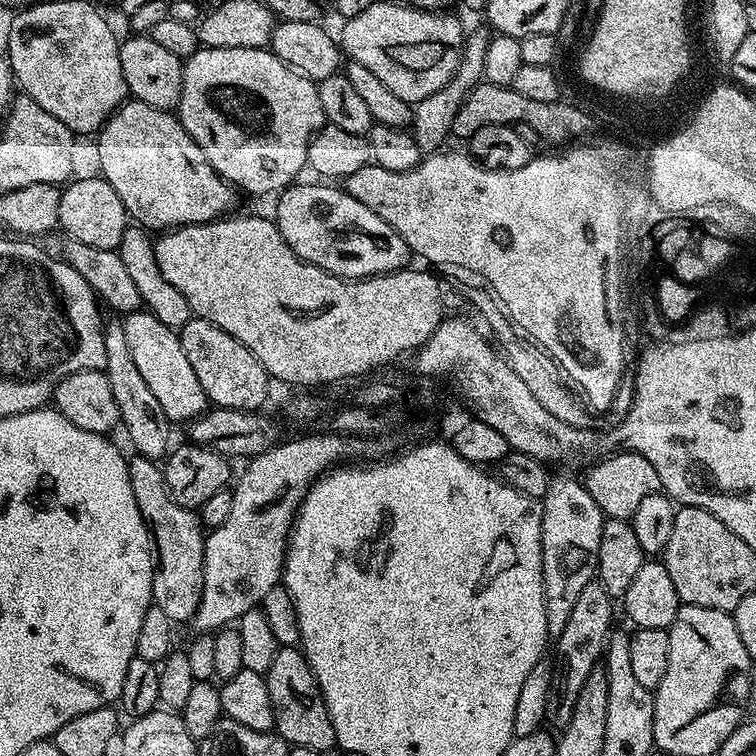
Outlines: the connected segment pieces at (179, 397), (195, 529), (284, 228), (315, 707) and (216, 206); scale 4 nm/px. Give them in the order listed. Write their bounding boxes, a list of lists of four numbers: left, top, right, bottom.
[[123,310,210,426],[128,455,206,622],[274,182,410,280],[264,647,337,754],[96,99,237,230]]

